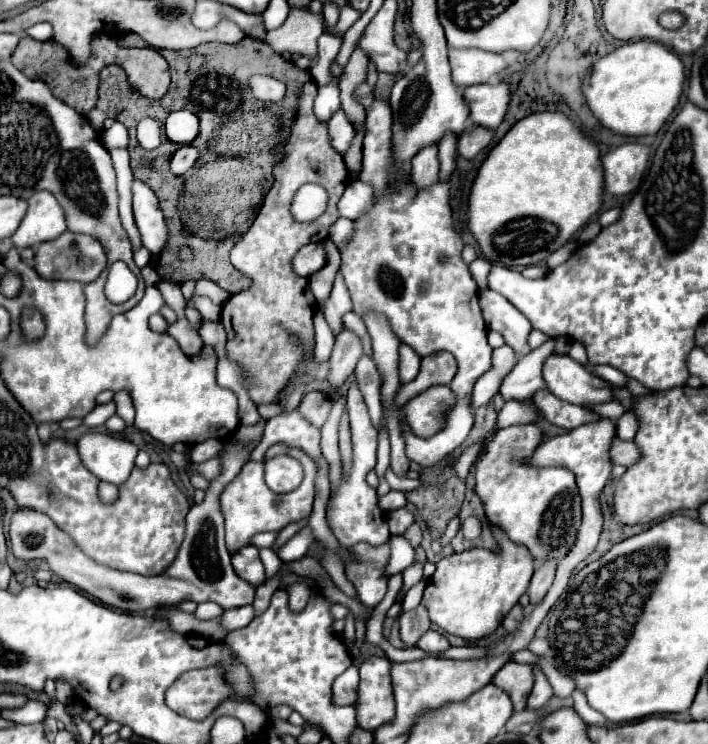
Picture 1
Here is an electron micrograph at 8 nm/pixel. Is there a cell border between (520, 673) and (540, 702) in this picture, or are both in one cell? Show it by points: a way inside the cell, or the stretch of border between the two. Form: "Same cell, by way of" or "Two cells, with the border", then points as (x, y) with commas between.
Two cells, with the border (526, 709), (526, 702), (528, 696), (530, 695), (532, 688), (534, 687), (534, 670), (536, 668)

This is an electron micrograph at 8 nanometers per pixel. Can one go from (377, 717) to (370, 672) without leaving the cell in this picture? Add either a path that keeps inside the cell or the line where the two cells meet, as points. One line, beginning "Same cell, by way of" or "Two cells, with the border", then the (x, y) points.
Same cell, by way of (376, 709)

